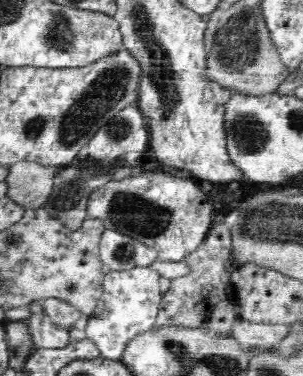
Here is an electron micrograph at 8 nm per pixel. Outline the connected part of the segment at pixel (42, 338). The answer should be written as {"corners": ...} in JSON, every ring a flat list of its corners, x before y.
{"corners":[[33,300,33,302,29,302,27,314,29,314,29,318,25,324,28,326,36,349,65,346,66,340,69,340,69,334,65,329,56,328,52,319,44,312,42,301]]}

